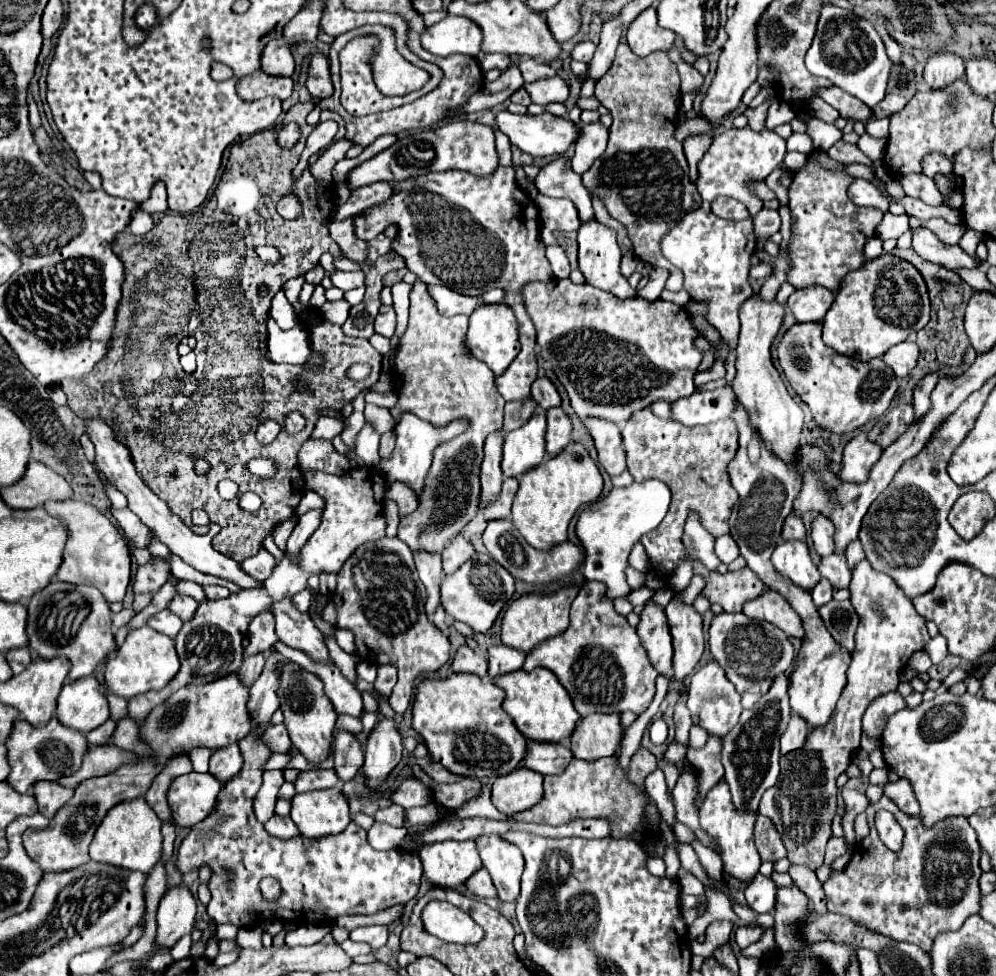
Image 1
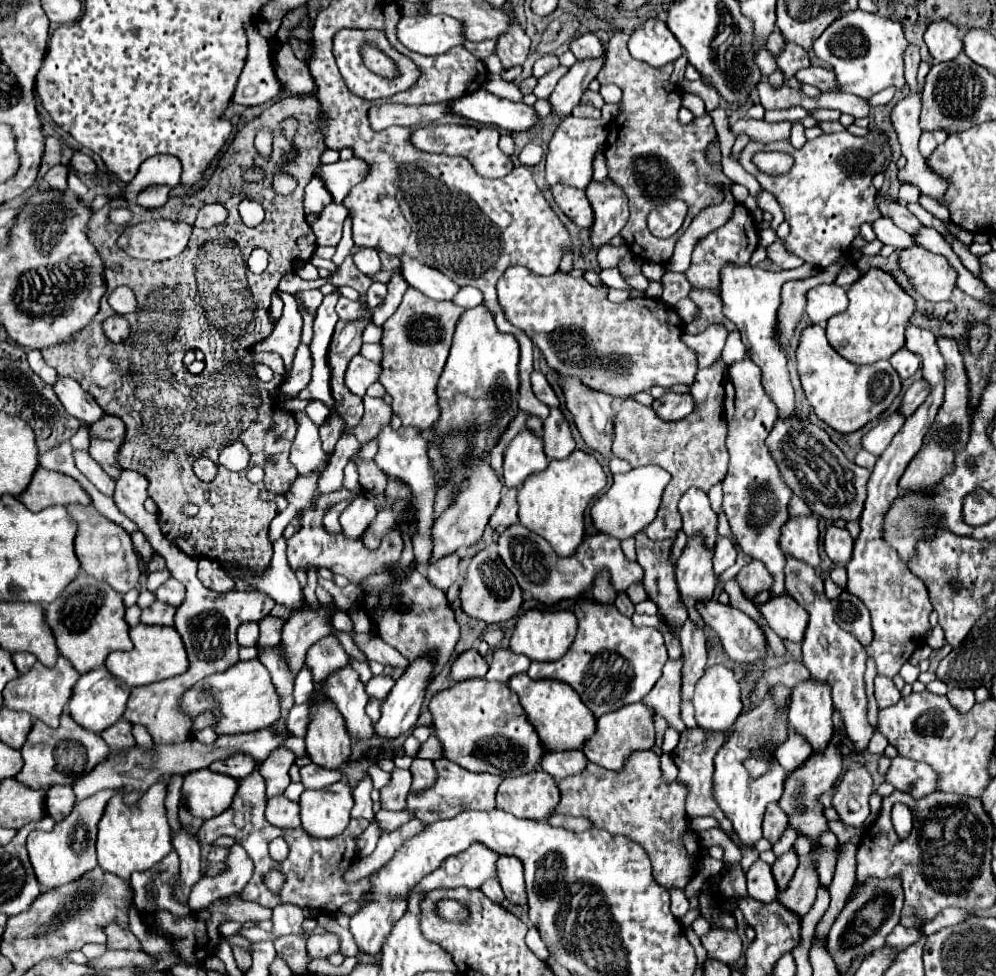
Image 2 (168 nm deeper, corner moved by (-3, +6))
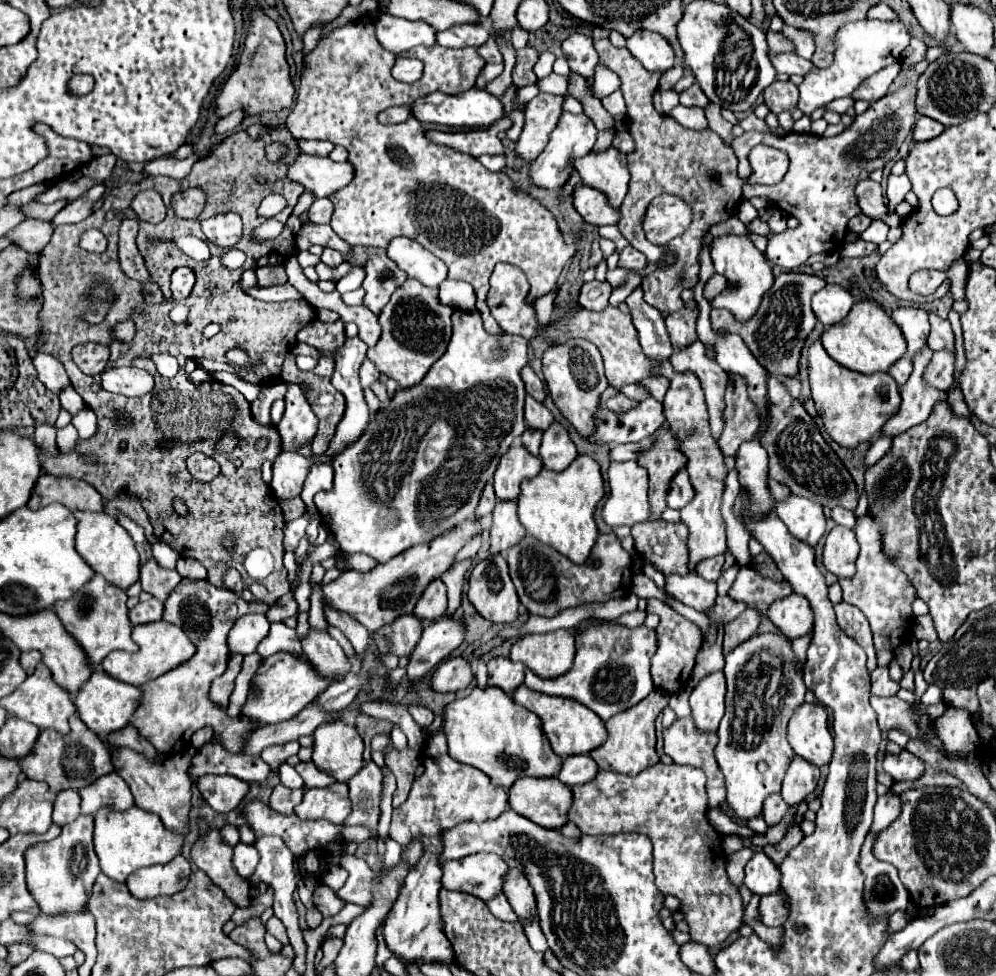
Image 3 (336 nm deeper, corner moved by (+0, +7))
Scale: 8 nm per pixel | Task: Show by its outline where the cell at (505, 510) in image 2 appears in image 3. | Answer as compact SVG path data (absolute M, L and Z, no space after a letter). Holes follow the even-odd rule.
M498 500L490 530L490 552L496 554L508 550L516 542L520 542L520 538L524 538L524 528L516 514L516 502Z

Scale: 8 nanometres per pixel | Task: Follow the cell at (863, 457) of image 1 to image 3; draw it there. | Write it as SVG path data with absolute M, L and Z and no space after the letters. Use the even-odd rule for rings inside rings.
M932 350L928 354L918 354L912 362L914 362L914 372L910 376L910 380L900 386L900 396L902 396L902 404L898 408L896 414L892 414L888 418L888 422L882 426L880 430L880 436L886 436L886 438L894 438L898 434L902 434L904 430L924 422L930 412L932 412L932 406L946 398L944 392L936 392L932 390L930 386L924 386L924 380L922 380L922 372L924 368L928 366L932 358Z

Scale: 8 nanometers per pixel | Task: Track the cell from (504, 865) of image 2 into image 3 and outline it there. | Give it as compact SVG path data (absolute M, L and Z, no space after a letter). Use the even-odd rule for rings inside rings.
M510 868L504 874L502 892L508 898L514 912L518 914L518 918L526 920L526 918L536 916L536 900L534 900L532 888L528 886L528 880L524 878L524 874L520 874L520 870Z

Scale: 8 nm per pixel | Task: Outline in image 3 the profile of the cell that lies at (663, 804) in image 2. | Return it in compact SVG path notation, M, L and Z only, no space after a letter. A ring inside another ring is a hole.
M654 764L642 770L636 776L616 774L610 770L600 770L594 780L572 786L572 806L568 810L568 818L580 828L582 834L620 834L620 832L640 832L652 840L654 846L654 876L656 886L664 896L676 896L682 900L680 910L686 914L686 922L690 924L690 936L694 942L704 944L708 948L716 948L726 944L732 932L736 932L742 924L744 906L738 890L728 882L724 870L724 850L720 834L708 824L706 818L706 794L704 794L704 772L694 766L678 766L678 764Z

